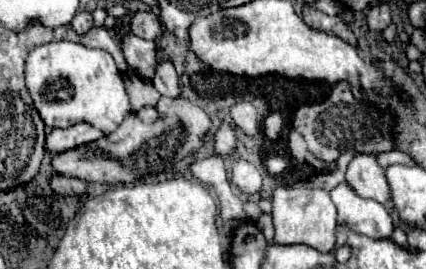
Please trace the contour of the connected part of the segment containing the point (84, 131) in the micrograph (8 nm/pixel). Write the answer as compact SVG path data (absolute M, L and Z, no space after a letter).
M78 123L78 125L70 125L66 129L52 129L50 135L46 135L46 149L50 151L50 155L74 149L78 145L90 143L100 139L104 133L100 129L94 129L92 125L86 123Z

